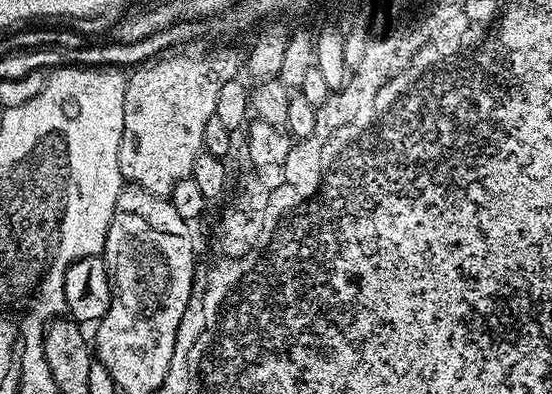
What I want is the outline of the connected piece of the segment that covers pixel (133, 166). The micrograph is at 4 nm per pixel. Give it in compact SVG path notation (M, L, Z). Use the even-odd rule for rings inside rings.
M232 46L220 47L224 48L214 48L195 60L166 54L137 65L126 76L124 134L118 151L123 181L166 198L178 183L191 179L196 158L204 151L204 126L215 116L220 86L244 68L243 53L228 48Z

